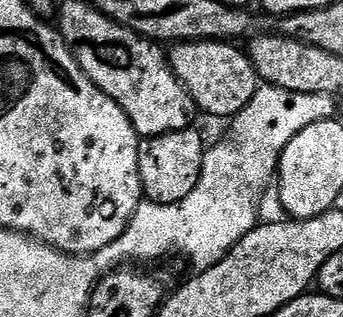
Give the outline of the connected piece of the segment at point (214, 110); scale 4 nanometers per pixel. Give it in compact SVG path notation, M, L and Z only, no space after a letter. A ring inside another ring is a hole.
M191 40L185 44L171 45L167 53L173 74L196 103L197 109L208 116L237 116L254 98L262 81L250 62L247 51L236 49L237 45L223 40Z

